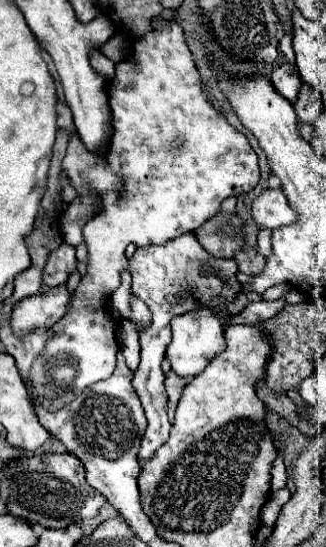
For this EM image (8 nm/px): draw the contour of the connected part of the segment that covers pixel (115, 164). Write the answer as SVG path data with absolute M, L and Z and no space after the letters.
M155 18L153 26L155 30L151 34L145 34L135 42L131 58L117 62L115 78L109 82L107 92L113 116L113 136L108 151L93 154L85 150L75 129L72 129L67 156L63 158L63 170L73 180L75 190L79 190L79 182L83 182L83 172L91 176L91 182L95 182L99 190L103 190L103 210L83 228L85 244L89 248L87 276L81 278L73 292L67 316L51 328L55 336L51 336L51 342L47 344L47 354L43 354L31 370L29 396L33 398L39 394L39 398L43 398L43 402L53 410L75 400L87 386L109 378L115 370L115 354L119 350L115 340L115 322L109 320L109 310L103 308L107 306L111 292L121 284L121 272L127 270L127 244L163 244L179 234L193 232L207 218L219 212L225 198L251 192L259 182L257 154L247 136L235 130L223 114L209 104L201 90L201 76L195 68L191 50L187 48L183 28L175 20L163 18Z

